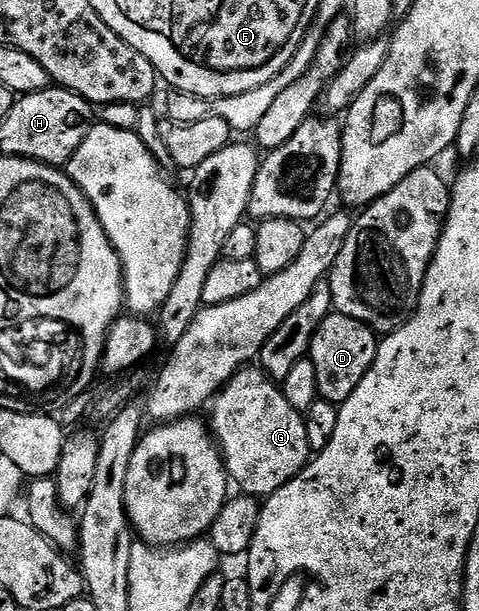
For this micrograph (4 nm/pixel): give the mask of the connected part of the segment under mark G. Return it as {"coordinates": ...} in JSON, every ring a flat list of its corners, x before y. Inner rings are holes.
{"coordinates":[[243,367,239,369,232,380,226,382,214,394,209,409,208,428,217,444,218,452,222,454,226,476,233,484,235,481,242,488,239,490,245,496,259,499,272,496,276,491,280,491,280,487,287,485,300,470,305,469,311,460,305,416,294,410,292,403,284,399,281,388,269,380,261,368]]}

